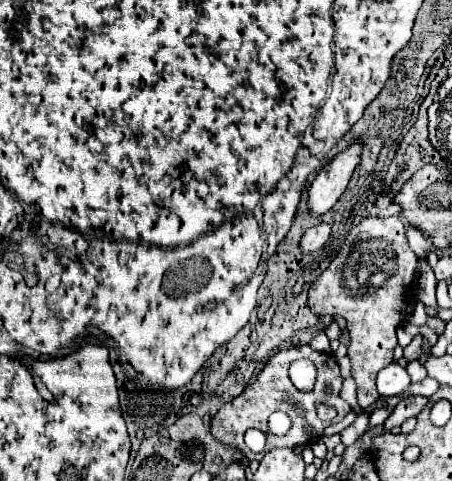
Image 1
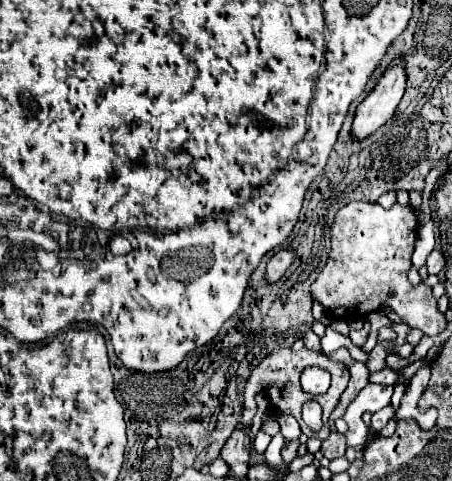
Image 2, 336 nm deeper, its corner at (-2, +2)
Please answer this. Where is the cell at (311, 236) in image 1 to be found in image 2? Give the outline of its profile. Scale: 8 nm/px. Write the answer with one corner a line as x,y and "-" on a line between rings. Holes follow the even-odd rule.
279,250
267,264
267,280
277,282
285,274
285,270
293,264
293,260
295,260
293,250

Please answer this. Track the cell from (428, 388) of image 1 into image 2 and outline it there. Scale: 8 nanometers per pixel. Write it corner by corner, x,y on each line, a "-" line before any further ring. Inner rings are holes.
389,404
389,406
385,406
385,408
381,408
379,412
373,414
373,418
371,418
371,430
379,432
391,418
393,418
393,406

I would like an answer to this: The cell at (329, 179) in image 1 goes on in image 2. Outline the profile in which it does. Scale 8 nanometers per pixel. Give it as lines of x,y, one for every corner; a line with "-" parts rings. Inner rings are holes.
393,62
389,70
381,76
373,92
357,106
351,136
353,140
365,140
375,130
381,128
381,124
389,122
395,114
397,104
403,98
405,90
405,64

